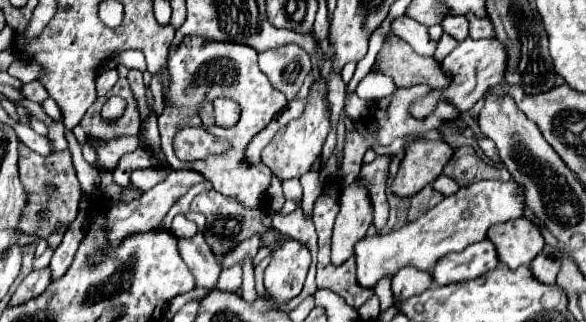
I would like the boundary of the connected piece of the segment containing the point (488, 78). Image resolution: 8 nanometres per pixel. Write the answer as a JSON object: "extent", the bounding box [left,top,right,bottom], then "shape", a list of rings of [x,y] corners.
{"extent":[412,36,508,118],"shape":[[[470,36],[466,40],[462,40],[444,60],[442,60],[442,68],[444,72],[452,74],[452,88],[448,90],[434,90],[432,94],[428,94],[426,98],[422,98],[420,102],[416,102],[412,106],[412,116],[416,118],[424,118],[428,116],[438,98],[450,98],[452,104],[456,108],[460,108],[460,112],[470,110],[486,92],[488,86],[492,84],[500,84],[506,78],[506,68],[508,68],[508,50],[504,46],[504,42],[500,42],[498,38],[486,38],[486,40],[472,40]]]}

